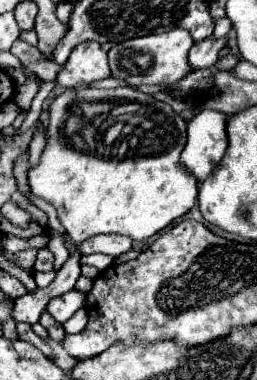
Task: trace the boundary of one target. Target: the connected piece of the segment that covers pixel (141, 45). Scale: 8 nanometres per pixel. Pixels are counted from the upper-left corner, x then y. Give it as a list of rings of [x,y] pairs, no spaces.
[[[171,29],[159,35],[147,35],[147,37],[135,37],[125,43],[117,43],[109,49],[109,69],[111,77],[123,79],[127,85],[171,85],[179,81],[183,75],[187,75],[191,69],[187,65],[187,51],[193,45],[191,35],[185,29]]]

